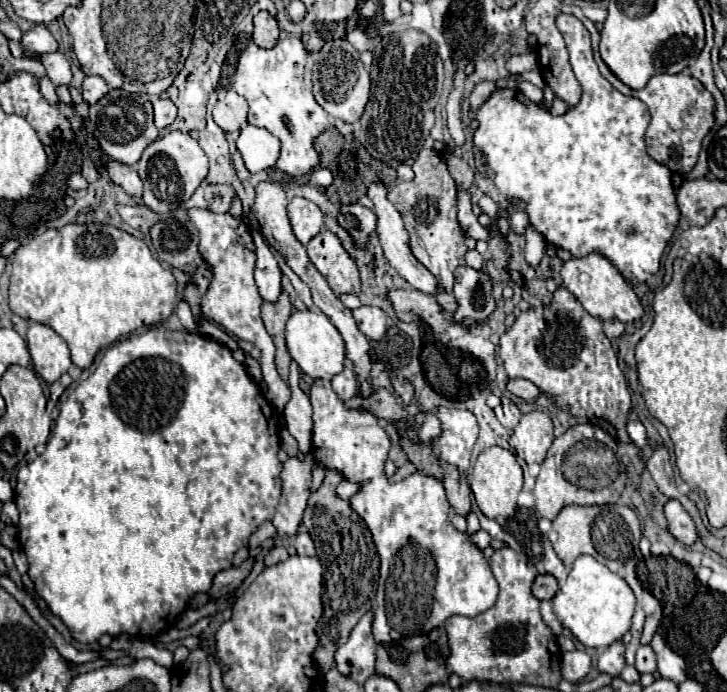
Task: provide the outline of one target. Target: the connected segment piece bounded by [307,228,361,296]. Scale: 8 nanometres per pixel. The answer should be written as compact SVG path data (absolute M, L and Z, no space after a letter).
M323 228L307 244L307 254L313 266L325 276L331 290L339 294L359 294L361 276L355 260L343 248L337 234Z

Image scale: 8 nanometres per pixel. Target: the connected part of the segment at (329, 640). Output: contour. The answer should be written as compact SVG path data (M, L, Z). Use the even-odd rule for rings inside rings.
M325 468L325 478L319 490L315 490L309 496L309 504L303 514L303 524L317 548L317 558L319 562L327 562L323 564L323 580L325 580L323 616L317 624L319 644L313 652L313 660L317 662L321 674L327 674L331 670L331 666L335 664L333 660L335 650L347 642L349 632L355 628L359 618L371 610L371 602L375 600L377 578L379 578L379 554L375 550L367 524L361 520L357 512L353 512L347 500L341 500L335 494L335 488L341 480L343 476L337 470ZM321 546L339 546L339 550L319 552Z

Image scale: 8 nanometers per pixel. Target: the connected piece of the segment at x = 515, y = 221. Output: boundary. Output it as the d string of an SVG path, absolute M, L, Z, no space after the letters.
M521 202L517 204L517 210L509 216L509 224L511 224L511 230L513 230L517 236L523 236L523 234L525 234L527 214L523 212L523 204L521 204Z

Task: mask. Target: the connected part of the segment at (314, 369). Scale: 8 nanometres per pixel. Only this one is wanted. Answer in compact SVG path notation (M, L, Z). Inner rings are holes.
M293 310L291 318L287 320L287 348L289 348L291 358L299 364L299 368L311 378L331 380L335 374L343 372L345 342L339 330L329 320L329 316L325 316L323 312Z

